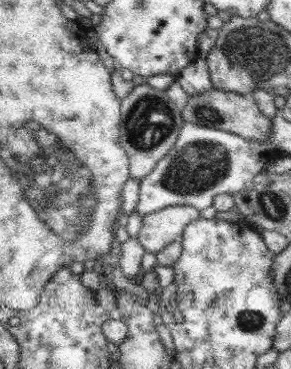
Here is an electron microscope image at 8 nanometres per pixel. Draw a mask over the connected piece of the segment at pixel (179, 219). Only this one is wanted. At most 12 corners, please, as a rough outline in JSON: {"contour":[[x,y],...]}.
{"contour":[[186,205],[165,206],[142,217],[136,242],[157,253],[198,218]]}

